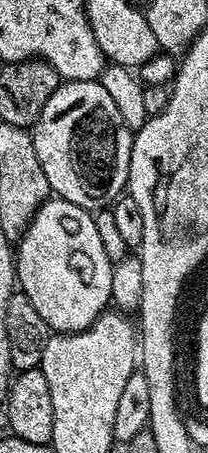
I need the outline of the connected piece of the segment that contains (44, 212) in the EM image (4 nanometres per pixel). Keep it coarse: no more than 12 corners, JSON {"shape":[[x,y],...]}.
{"shape":[[51,196],[16,242],[21,293],[59,334],[111,305],[94,214]]}

